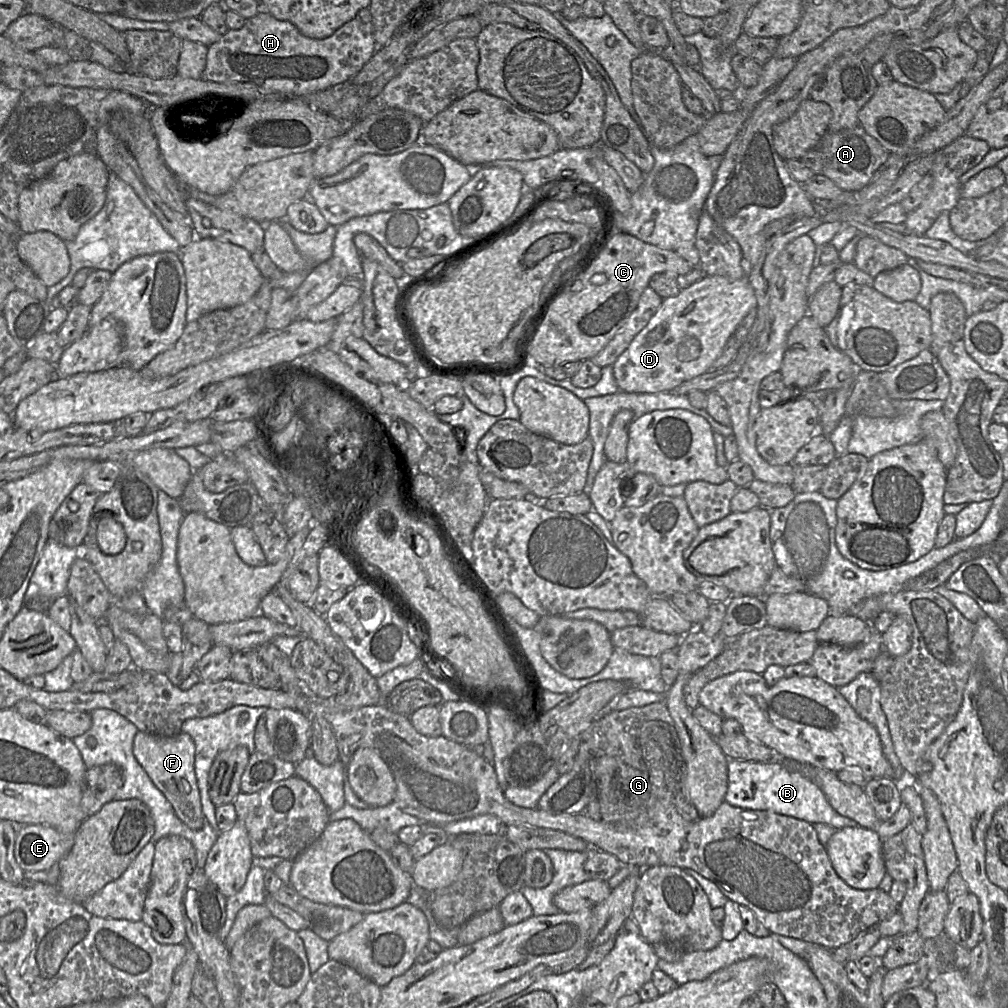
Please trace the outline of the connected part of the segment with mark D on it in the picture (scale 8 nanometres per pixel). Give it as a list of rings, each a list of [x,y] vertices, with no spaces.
[[[704,275],[693,284],[684,286],[677,295],[663,299],[647,325],[613,363],[619,389],[629,393],[672,392],[684,381],[709,371],[739,323],[756,307],[757,299],[747,278]]]

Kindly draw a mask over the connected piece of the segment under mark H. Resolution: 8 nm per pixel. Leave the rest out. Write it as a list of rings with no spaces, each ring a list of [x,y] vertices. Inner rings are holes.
[[[368,8],[324,39],[304,36],[292,23],[278,20],[265,10],[246,19],[241,29],[229,29],[208,47],[202,79],[254,84],[262,92],[304,97],[349,81],[370,61],[378,47]]]

